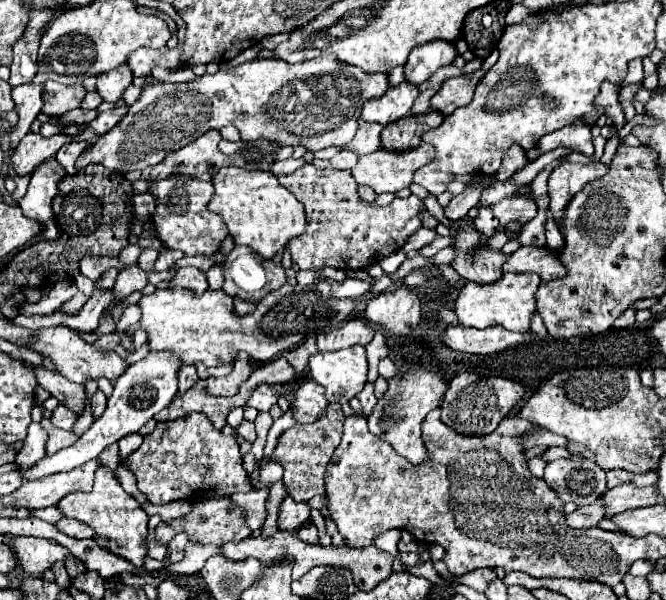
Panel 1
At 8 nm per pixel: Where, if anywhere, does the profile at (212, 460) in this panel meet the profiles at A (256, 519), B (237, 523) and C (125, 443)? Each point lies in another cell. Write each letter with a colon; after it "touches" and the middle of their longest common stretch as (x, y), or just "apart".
A: touches (240, 491)
B: touches (211, 497)
C: touches (135, 450)

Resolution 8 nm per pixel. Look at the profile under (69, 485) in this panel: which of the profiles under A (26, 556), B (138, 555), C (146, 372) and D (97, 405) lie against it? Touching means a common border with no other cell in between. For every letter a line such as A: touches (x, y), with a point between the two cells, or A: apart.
A: apart
B: touches (80, 490)
C: touches (60, 472)
D: apart

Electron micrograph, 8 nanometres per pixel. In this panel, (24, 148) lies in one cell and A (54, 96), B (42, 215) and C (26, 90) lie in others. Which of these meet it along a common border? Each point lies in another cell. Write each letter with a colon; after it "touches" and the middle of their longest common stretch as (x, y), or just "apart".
A: apart
B: touches (41, 163)
C: touches (20, 140)

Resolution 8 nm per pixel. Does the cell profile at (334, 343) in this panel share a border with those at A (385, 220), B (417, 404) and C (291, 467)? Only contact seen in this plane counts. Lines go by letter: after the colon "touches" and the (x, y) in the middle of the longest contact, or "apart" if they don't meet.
A: apart
B: apart
C: apart

